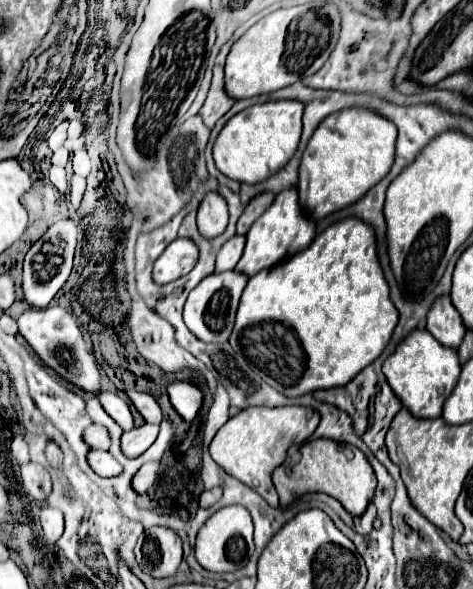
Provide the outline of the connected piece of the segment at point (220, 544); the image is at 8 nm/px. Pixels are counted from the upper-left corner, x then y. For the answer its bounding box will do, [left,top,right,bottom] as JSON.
[195,506,253,572]

